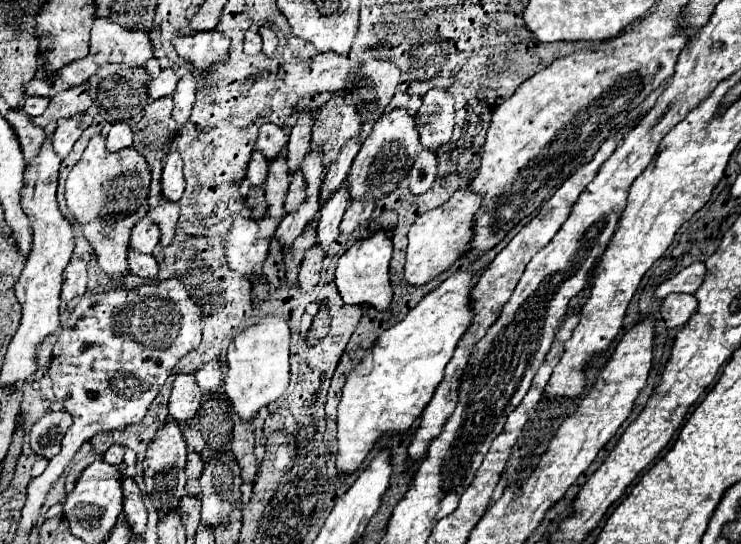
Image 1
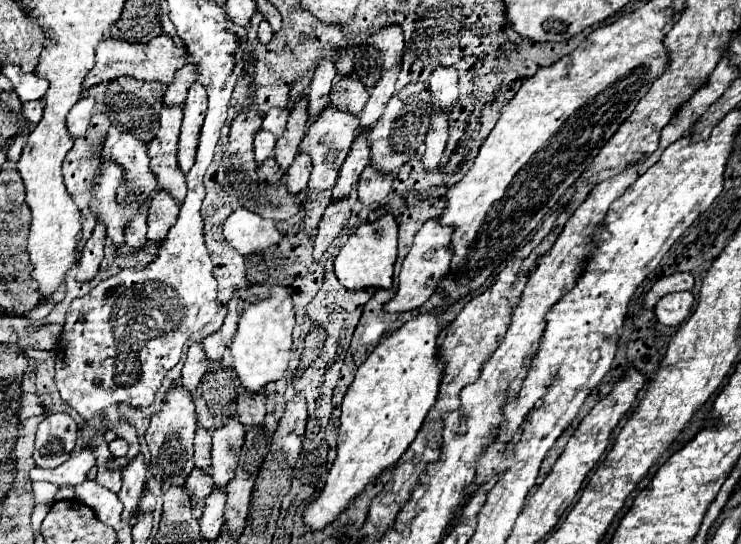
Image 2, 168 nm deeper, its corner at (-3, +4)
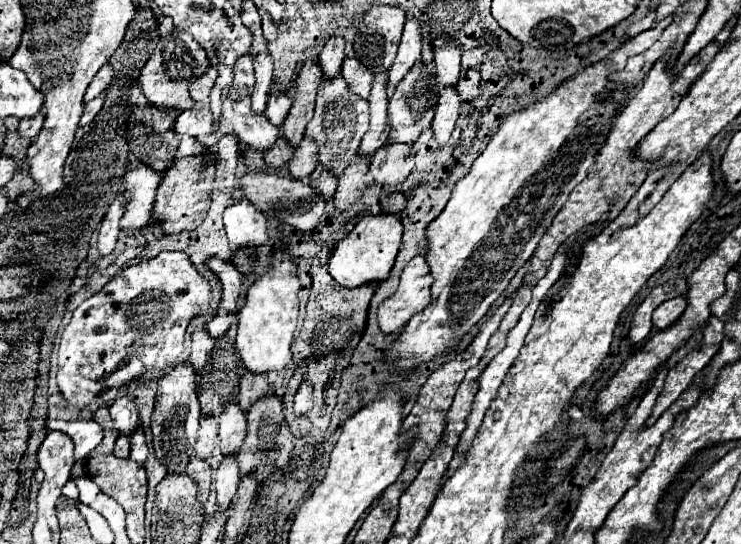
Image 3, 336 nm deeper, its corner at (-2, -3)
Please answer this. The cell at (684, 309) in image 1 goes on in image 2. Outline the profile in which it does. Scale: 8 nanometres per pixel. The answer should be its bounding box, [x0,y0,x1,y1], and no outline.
[654,292,694,326]

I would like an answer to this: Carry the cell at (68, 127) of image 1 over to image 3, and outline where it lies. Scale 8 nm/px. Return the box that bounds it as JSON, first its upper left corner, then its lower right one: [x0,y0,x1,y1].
[81,97,103,125]

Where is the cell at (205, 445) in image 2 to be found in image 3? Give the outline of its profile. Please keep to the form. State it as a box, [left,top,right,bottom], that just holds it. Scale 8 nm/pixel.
[195,415,217,459]

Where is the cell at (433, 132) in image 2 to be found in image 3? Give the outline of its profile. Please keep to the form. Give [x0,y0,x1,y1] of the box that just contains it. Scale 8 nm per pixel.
[433,85,461,145]

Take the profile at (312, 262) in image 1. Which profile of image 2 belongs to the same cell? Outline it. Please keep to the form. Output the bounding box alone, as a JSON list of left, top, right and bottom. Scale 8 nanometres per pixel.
[314,202,350,260]

